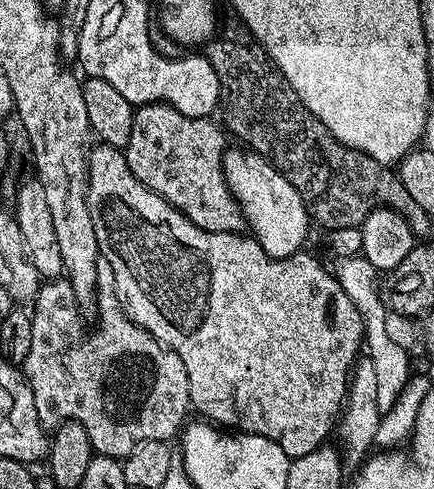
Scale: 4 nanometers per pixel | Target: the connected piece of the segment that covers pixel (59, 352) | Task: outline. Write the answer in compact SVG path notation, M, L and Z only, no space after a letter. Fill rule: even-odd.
M100 257L97 263L97 275L99 283L97 286L97 314L99 313L99 329L95 329L90 333L83 326L84 314L81 312L77 299L73 295L73 287L71 282L66 279L47 279L40 284L38 293L33 298L33 312L31 313L31 322L33 323L33 347L29 347L29 355L25 355L25 359L21 363L21 372L27 378L27 385L33 391L35 396L35 406L37 407L37 415L39 421L44 427L54 427L65 421L79 421L84 425L84 431L87 438L91 441L91 448L98 456L113 457L122 459L129 456L141 443L146 441L166 441L172 440L171 436L178 434L184 428L185 422L188 420L187 413L191 409L191 400L189 399L189 375L185 371L185 363L181 363L181 359L171 349L164 349L157 339L153 339L153 335L149 335L140 325L134 325L131 318L127 316L127 311L123 307L122 301L119 299L119 292L115 286L115 276L113 275L113 267L109 267L109 259ZM111 377L111 389L103 390L103 384ZM123 381L127 381L127 385L131 389L123 389Z

